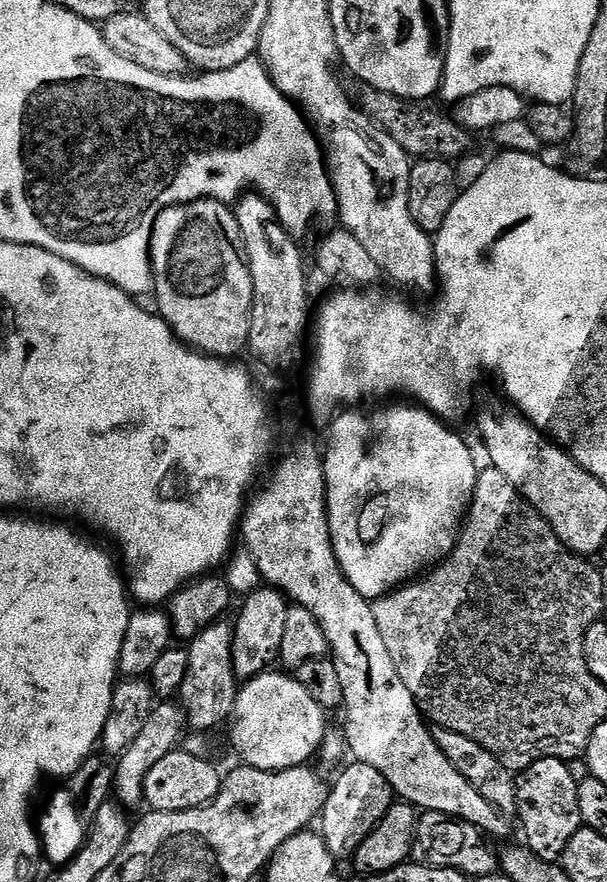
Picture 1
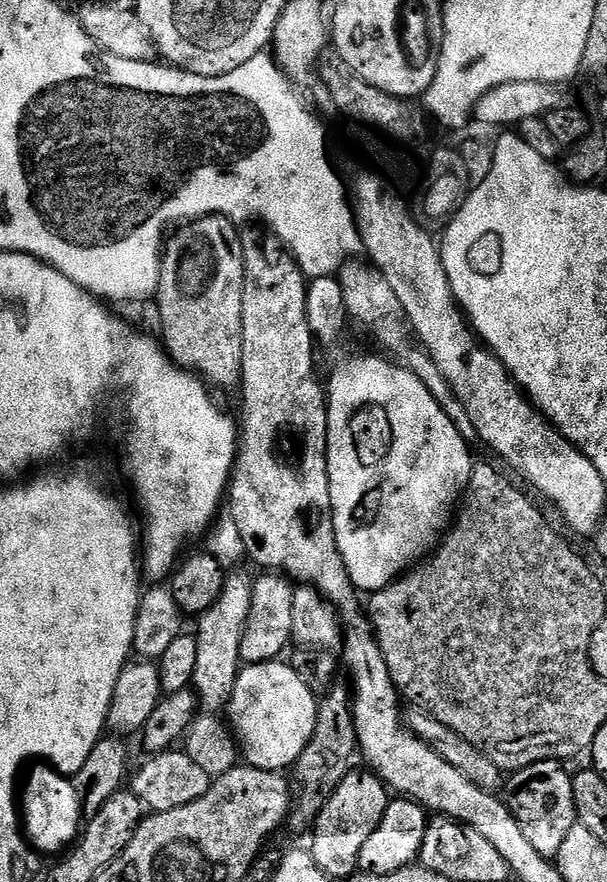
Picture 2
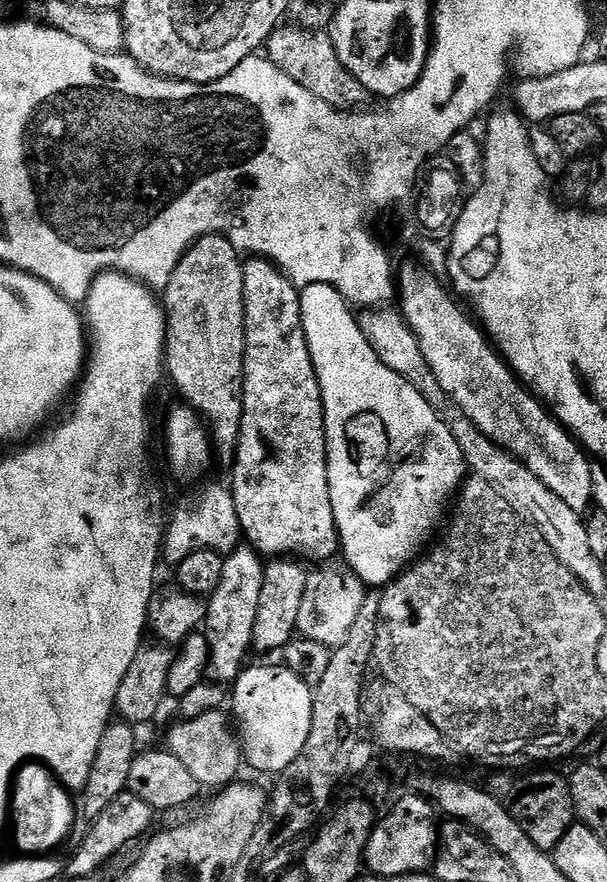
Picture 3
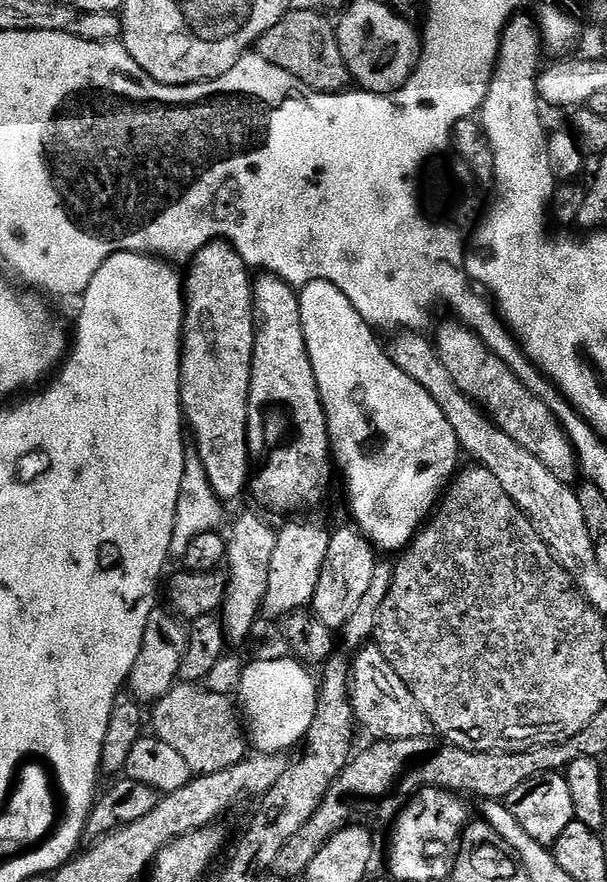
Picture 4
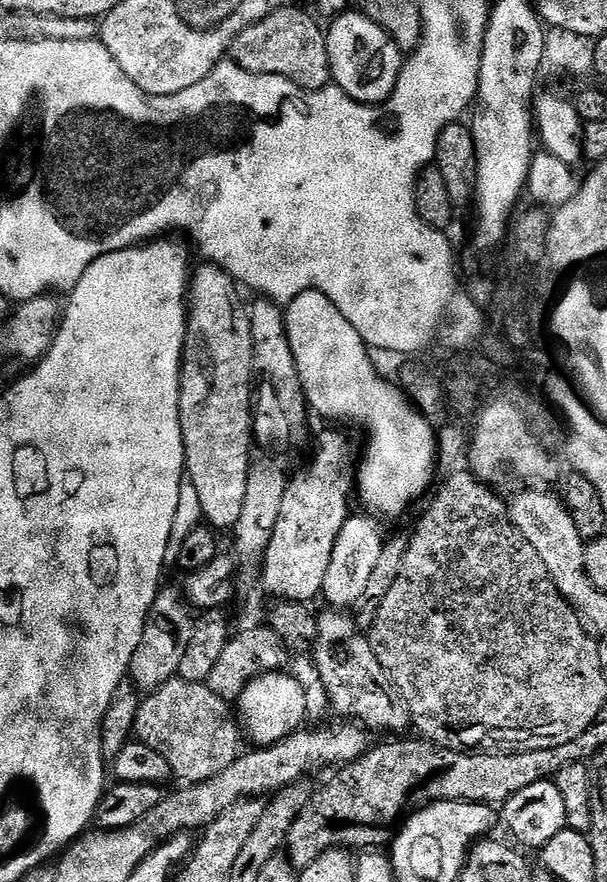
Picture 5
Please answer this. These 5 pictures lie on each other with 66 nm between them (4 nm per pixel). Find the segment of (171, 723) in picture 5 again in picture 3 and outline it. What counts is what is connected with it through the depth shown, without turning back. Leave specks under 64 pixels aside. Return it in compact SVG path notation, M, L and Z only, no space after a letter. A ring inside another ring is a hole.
M208 708L196 717L189 717L177 721L168 736L168 748L194 775L203 787L225 787L233 781L244 762L243 751L240 747L239 737L232 727L227 713Z

